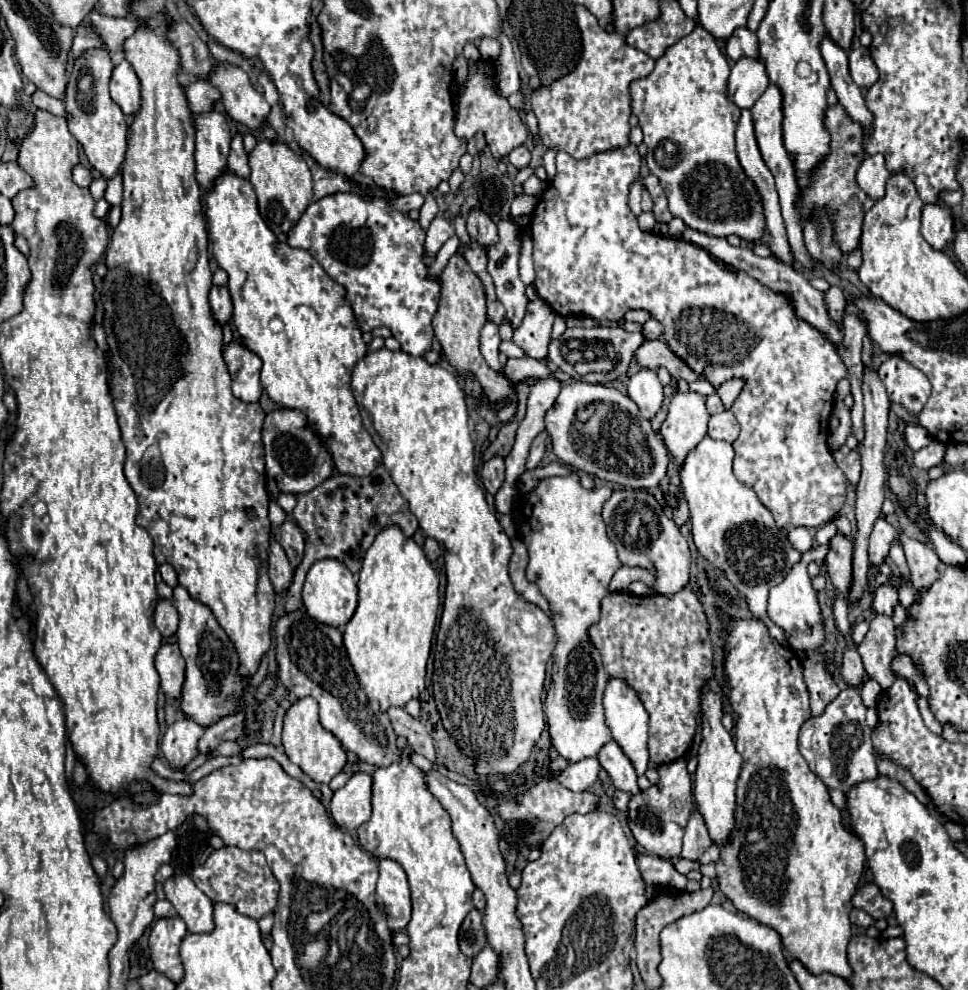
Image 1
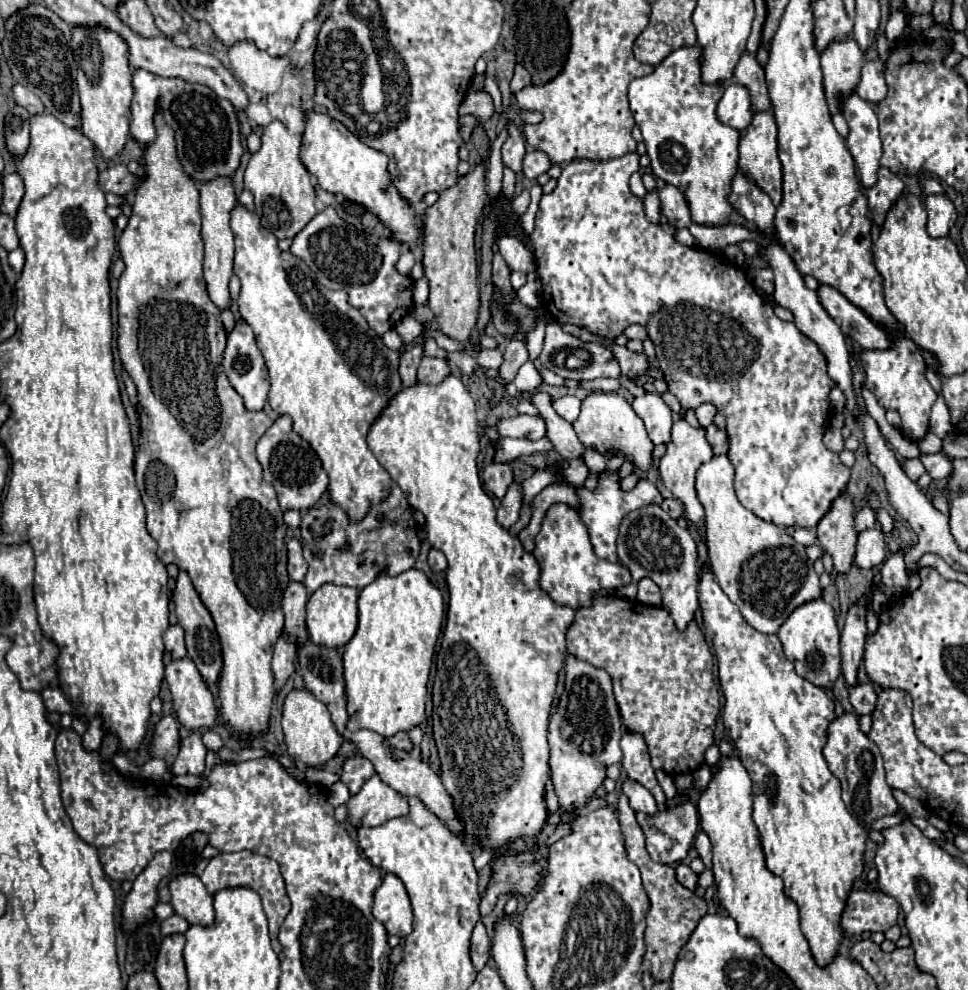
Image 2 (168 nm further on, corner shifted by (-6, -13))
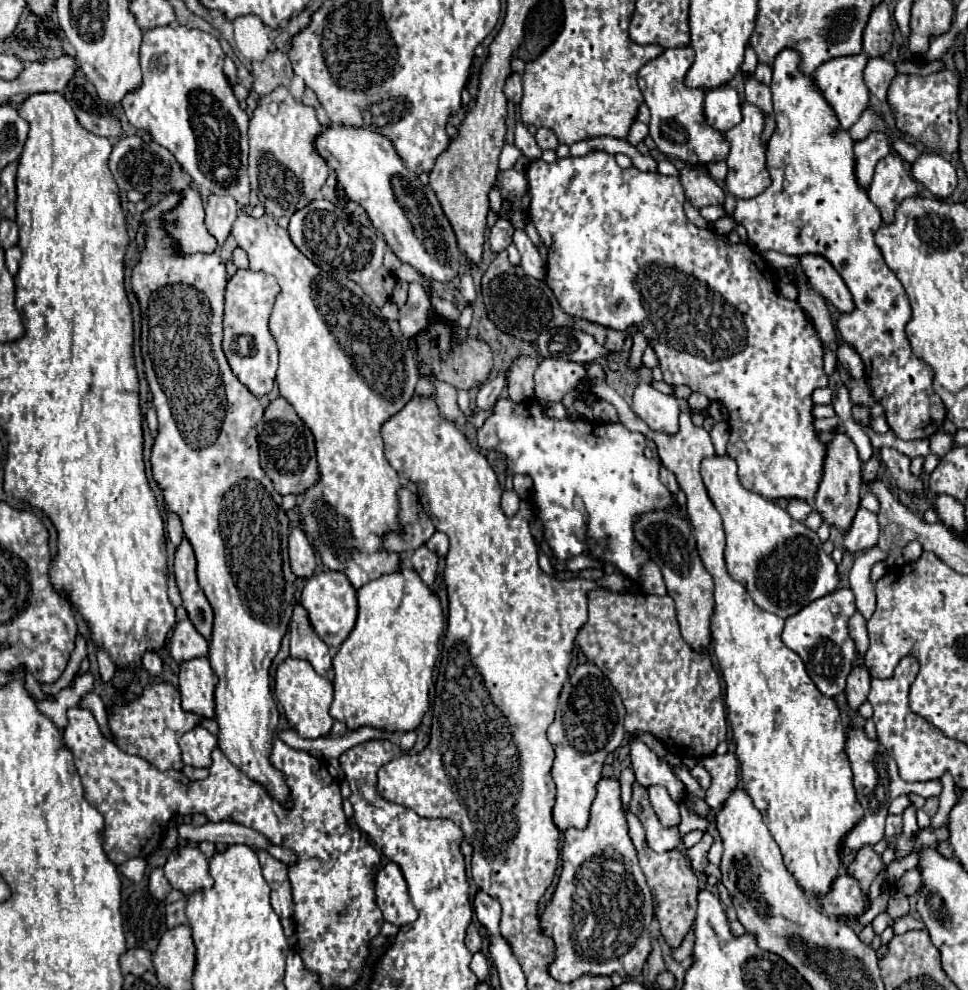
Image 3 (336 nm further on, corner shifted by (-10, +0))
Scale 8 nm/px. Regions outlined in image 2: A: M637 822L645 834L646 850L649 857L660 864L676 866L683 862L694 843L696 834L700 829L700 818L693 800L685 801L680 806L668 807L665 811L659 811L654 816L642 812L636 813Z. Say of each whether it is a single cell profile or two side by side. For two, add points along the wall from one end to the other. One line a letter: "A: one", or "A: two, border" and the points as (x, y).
A: one

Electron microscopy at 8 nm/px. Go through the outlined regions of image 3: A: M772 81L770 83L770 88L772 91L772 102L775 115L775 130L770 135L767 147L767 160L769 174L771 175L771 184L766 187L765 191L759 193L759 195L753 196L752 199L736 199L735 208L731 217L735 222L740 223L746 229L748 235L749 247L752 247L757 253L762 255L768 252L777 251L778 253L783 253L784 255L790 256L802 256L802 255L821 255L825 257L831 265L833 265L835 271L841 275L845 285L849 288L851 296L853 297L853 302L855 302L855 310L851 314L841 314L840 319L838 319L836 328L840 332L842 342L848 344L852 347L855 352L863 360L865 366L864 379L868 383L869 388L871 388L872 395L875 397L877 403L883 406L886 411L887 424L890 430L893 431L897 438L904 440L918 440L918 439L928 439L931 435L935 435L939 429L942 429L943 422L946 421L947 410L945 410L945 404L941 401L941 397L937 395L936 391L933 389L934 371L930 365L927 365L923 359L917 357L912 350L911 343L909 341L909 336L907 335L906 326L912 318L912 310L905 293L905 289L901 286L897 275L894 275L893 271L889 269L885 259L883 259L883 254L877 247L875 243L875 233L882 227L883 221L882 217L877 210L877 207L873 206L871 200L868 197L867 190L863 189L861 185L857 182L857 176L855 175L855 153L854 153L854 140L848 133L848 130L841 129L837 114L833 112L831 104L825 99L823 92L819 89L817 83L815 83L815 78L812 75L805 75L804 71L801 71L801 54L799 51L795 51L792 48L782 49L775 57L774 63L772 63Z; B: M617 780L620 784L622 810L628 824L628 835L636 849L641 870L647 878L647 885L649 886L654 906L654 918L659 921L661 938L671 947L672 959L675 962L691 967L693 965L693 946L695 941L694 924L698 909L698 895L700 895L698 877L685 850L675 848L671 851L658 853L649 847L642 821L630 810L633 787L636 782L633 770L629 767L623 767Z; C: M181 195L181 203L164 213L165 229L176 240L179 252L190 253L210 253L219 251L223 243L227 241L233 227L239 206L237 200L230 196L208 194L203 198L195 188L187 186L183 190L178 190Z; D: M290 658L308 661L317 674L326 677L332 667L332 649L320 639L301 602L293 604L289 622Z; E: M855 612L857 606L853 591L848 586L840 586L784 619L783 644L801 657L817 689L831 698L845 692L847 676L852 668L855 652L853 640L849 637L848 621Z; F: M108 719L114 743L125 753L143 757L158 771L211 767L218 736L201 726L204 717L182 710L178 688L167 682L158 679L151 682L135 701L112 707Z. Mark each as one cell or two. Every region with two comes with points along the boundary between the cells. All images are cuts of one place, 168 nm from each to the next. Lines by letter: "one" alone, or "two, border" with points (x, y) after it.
A: one
B: two, border (693, 923), (680, 944), (672, 950)
C: two, border (203, 198), (205, 230), (216, 241), (218, 248)
D: one
E: one
F: two, border (200, 725), (194, 726), (178, 741), (181, 760), (187, 767)

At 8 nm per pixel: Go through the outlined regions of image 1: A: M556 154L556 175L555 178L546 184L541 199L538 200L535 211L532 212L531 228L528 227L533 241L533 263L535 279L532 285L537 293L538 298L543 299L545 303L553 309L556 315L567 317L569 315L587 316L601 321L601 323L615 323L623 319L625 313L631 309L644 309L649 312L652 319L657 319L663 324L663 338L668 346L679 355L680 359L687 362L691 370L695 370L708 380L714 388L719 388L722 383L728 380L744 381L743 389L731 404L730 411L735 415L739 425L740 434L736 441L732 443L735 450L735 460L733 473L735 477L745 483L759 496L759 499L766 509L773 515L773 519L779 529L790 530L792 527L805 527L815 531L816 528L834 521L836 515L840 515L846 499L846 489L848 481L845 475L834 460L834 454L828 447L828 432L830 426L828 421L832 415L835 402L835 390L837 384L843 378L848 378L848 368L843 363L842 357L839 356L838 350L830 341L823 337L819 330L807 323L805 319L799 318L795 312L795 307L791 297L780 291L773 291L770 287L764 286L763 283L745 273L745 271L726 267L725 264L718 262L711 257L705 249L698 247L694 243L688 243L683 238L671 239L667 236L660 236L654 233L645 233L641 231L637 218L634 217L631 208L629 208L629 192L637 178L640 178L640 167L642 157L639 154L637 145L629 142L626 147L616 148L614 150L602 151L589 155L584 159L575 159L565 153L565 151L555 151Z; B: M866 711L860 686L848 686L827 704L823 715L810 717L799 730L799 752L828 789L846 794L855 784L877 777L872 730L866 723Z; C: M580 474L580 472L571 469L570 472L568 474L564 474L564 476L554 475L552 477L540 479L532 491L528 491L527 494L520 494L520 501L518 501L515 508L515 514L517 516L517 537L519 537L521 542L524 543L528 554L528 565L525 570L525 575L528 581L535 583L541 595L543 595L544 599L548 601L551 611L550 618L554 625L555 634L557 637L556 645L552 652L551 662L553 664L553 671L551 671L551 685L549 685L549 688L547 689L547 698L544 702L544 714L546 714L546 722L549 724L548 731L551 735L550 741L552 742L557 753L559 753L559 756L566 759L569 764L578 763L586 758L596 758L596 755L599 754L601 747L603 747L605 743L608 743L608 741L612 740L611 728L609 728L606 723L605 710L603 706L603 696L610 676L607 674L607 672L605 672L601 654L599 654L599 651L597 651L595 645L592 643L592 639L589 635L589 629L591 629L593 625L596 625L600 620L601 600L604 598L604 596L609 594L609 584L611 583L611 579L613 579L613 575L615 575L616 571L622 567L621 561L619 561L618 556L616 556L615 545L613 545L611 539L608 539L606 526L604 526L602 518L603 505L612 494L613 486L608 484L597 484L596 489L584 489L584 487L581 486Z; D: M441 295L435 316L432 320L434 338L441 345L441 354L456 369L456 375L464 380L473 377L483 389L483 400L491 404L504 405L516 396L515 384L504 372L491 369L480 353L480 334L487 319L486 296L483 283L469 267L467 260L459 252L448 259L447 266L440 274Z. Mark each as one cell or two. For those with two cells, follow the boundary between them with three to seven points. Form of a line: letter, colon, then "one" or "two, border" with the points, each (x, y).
A: one
B: one
C: one
D: one

